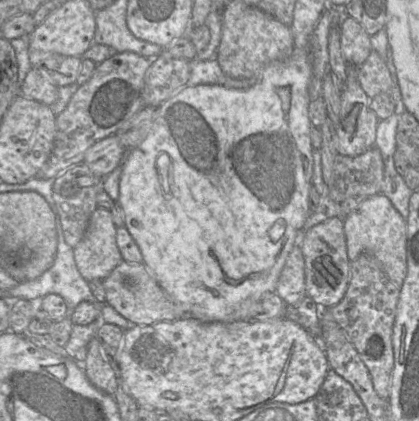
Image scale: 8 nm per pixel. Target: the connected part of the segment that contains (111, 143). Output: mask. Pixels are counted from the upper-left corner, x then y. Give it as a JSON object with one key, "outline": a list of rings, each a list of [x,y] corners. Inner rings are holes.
{"outline":[[[114,134],[92,145],[85,154],[83,163],[100,178],[105,178],[121,162],[126,149]]]}

